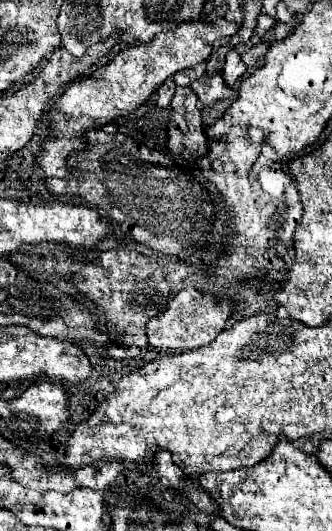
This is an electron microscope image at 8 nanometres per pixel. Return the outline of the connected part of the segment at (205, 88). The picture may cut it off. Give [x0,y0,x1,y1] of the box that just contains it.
[191,74,235,106]

